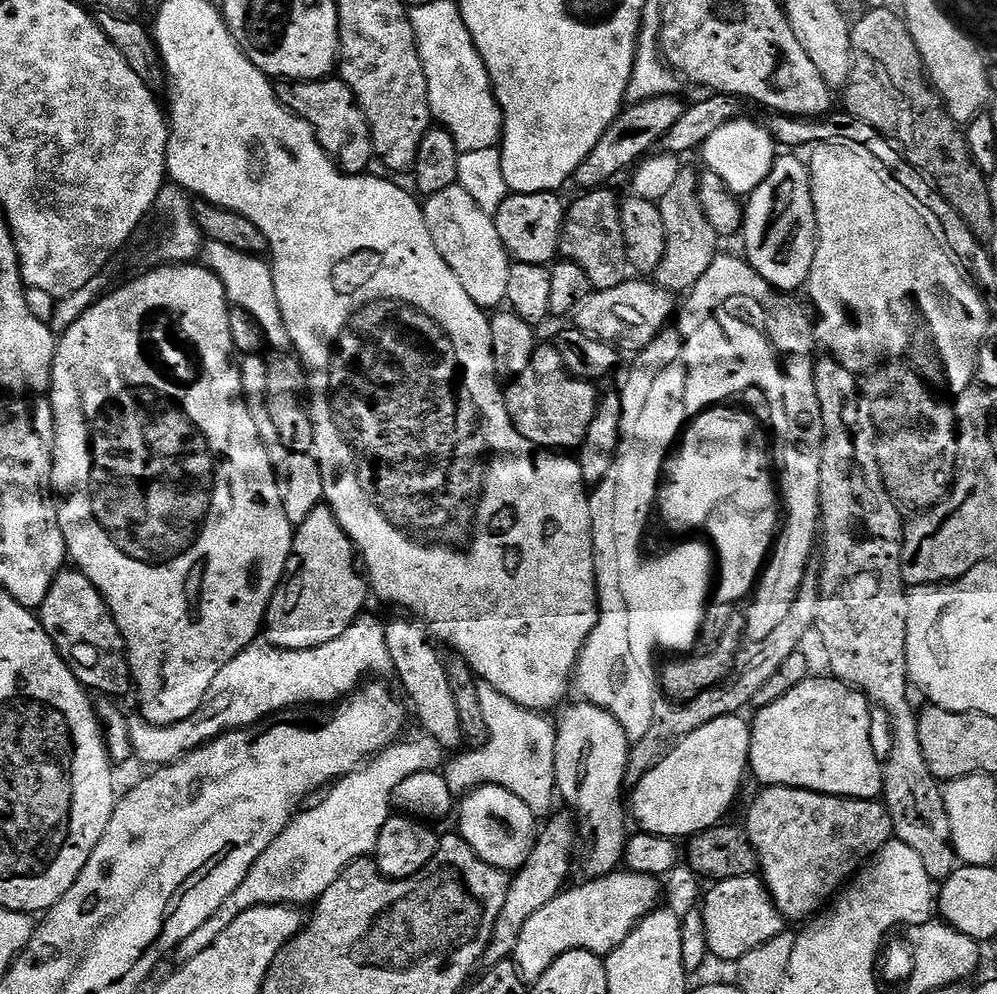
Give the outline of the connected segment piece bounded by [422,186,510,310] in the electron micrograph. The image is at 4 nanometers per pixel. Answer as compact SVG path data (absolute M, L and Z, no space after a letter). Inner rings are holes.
M458 186L447 188L438 194L427 197L423 201L422 209L424 221L428 224L430 238L438 250L438 254L442 254L446 266L450 266L450 270L456 275L458 282L462 282L462 290L466 290L466 294L470 294L470 298L479 308L499 309L506 301L506 278L510 267L510 257L501 246L495 219L489 213L481 211L474 200L466 194L466 190L462 190Z

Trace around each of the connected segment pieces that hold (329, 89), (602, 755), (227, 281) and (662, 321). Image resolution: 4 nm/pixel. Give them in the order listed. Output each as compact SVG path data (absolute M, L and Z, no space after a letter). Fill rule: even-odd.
M325 78L323 80L297 80L295 82L280 82L275 85L274 91L281 104L293 116L304 120L316 134L316 141L324 147L325 156L331 158L339 171L358 176L369 171L368 163L373 163L372 136L368 132L368 123L354 98L354 94L339 78Z
M579 703L568 704L560 712L564 725L557 730L554 742L554 776L561 796L574 810L583 830L592 836L589 864L595 873L607 874L621 865L627 843L620 790L626 786L630 741L611 712Z
M209 243L206 256L207 252L207 267L212 269L215 276L223 279L231 303L251 314L258 322L260 331L264 333L264 339L269 345L272 343L276 350L287 349L290 341L286 322L282 318L282 310L278 306L278 294L274 290L271 263L260 256L249 256L248 253L239 252L225 244Z
M625 279L613 288L602 288L589 291L582 302L578 302L576 311L570 320L578 332L593 336L596 340L605 340L617 349L629 348L632 354L639 353L658 333L664 331L674 316L672 308L673 293L659 288L654 282L646 284L645 279Z

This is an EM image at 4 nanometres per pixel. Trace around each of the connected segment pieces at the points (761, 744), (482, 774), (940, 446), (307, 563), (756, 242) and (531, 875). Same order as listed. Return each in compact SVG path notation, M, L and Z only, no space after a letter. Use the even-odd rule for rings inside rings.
M806 678L798 686L794 686L782 698L778 698L770 706L759 709L755 713L756 717L750 720L752 737L750 738L750 750L748 758L748 768L751 775L756 775L761 785L774 788L805 788L811 792L821 792L827 796L845 796L851 800L874 800L884 791L884 770L881 757L876 757L876 752L872 749L872 736L868 733L868 708L870 701L868 697L862 695L857 688L851 688L848 684L835 678L828 680L812 680Z
M454 656L451 659L445 663L451 688L457 693L461 691L461 684L475 683L478 710L482 714L482 722L486 726L488 736L483 744L471 749L473 752L461 751L461 756L443 769L442 775L449 790L453 794L464 794L477 785L493 784L512 791L522 800L534 801L540 776L536 773L536 732L532 729L533 713L527 708L521 708L498 690L494 690L494 686L490 686L485 680L476 680L475 673L460 657Z
M904 362L885 363L869 371L862 380L862 400L866 405L866 416L870 424L872 420L877 434L880 435L874 440L874 455L880 479L888 495L905 509L927 510L936 507L948 495L956 475L956 413L949 401L947 404L935 394L937 395L924 377Z
M327 506L315 508L310 518L295 529L292 557L284 575L268 602L262 625L263 639L283 652L310 650L334 642L334 638L346 634L356 617L365 611L364 603L370 600L368 581L354 559L354 545Z
M796 154L777 155L767 178L754 189L743 205L744 236L743 255L748 265L765 280L771 288L781 294L789 294L795 288L803 289L808 282L808 271L812 265L812 256L816 253L816 215L812 205L812 181L808 175L805 161Z
M556 816L548 825L543 825L542 831L535 839L534 847L527 862L521 867L509 883L506 902L503 904L495 928L492 931L488 948L484 951L483 963L491 966L509 959L515 953L518 936L524 922L540 910L546 902L559 896L565 887L564 879L568 876L572 864L572 828L564 816Z

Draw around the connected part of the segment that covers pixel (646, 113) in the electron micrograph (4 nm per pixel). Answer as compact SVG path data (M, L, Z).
M673 94L650 98L637 104L629 103L618 114L618 118L614 118L614 122L610 122L610 126L606 130L606 134L602 134L598 146L594 146L594 150L590 150L590 154L586 154L582 166L578 166L574 184L577 184L580 190L603 189L619 172L627 173L633 165L649 155L657 147L661 137L666 134L666 130L670 130L670 126L674 126L674 122L678 122L678 118L682 118L686 104L678 97L679 95Z

